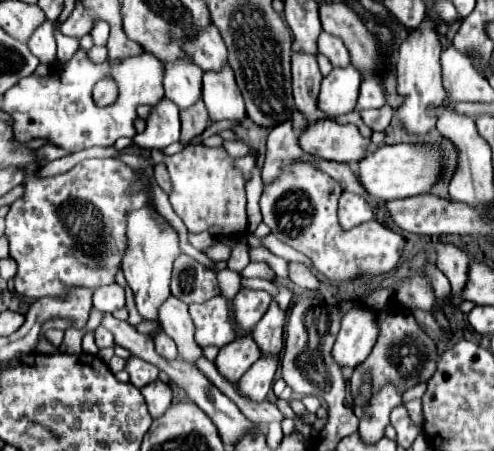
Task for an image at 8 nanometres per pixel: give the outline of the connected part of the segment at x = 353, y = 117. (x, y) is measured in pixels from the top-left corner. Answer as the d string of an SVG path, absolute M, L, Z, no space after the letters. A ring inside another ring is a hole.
M349 112L349 114L343 114L343 116L337 116L335 118L339 124L357 124L357 128L361 128L361 132L365 134L365 136L369 136L371 134L371 130L365 126L365 122L361 120L361 116L359 116L359 112Z

